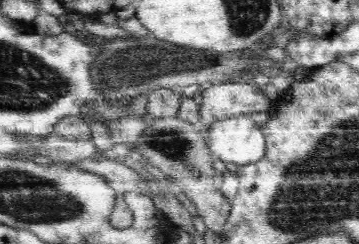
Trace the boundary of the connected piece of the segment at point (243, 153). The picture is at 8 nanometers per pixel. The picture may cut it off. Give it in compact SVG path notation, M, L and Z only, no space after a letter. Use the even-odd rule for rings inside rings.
M243 113L235 116L227 116L223 120L213 122L207 129L209 135L210 153L216 159L222 160L224 163L233 163L238 165L257 162L265 156L266 140L255 121L251 119L251 114Z

